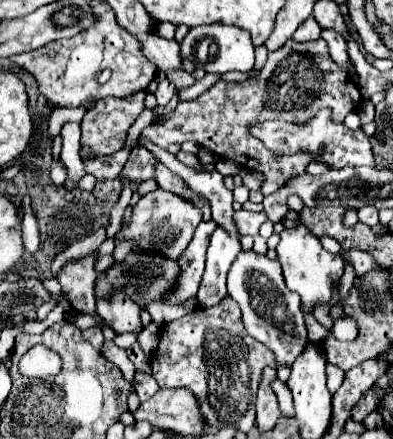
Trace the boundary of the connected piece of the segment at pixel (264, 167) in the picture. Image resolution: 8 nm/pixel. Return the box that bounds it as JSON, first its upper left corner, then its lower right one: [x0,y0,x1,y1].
[141,39,359,195]

